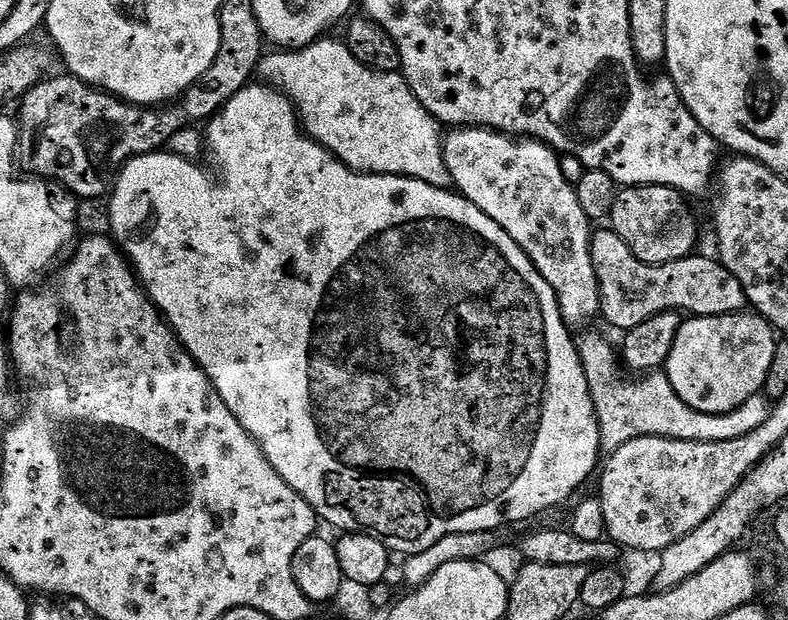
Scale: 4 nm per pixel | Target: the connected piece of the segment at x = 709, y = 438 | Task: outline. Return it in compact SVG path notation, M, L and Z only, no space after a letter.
M583 329L575 339L588 378L589 392L595 402L596 432L607 448L622 446L625 442L657 438L679 443L720 443L744 437L765 418L772 416L767 395L747 395L736 407L719 413L699 414L667 405L663 393L643 376L630 382L612 382L603 377L607 335L596 330Z

